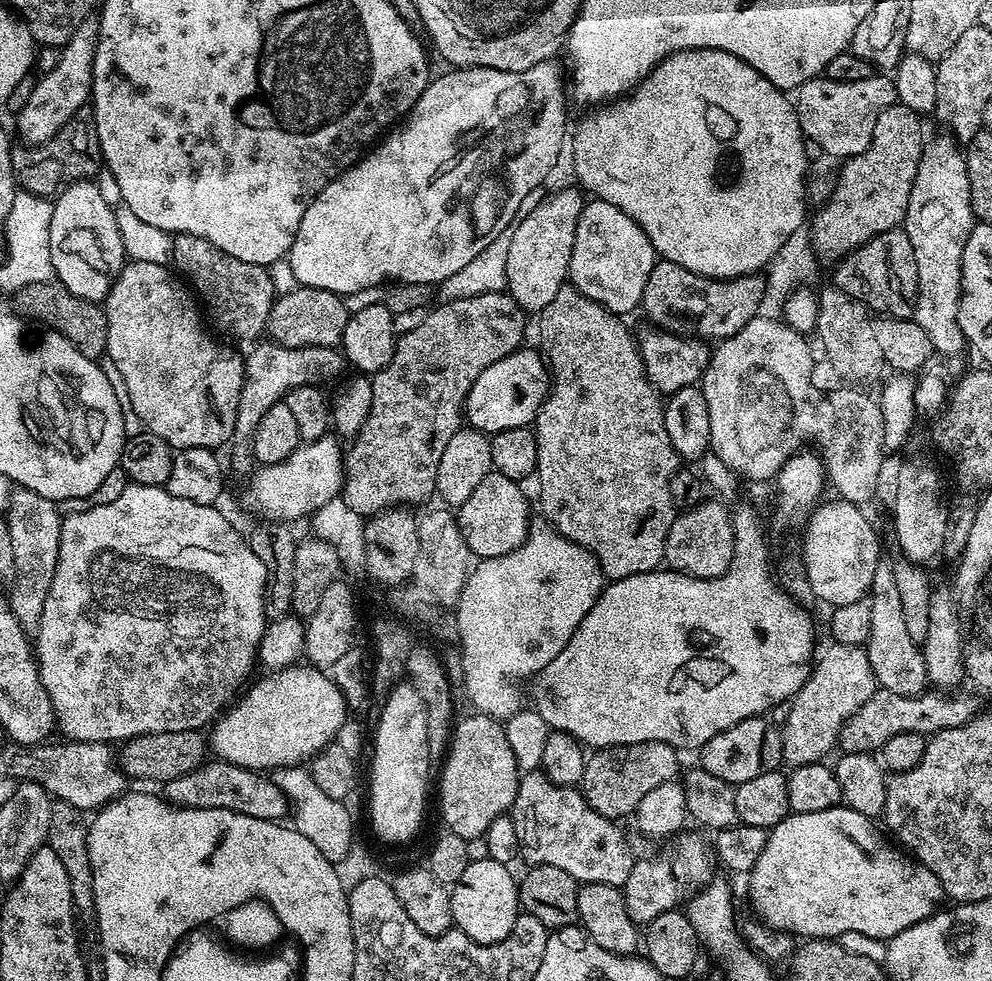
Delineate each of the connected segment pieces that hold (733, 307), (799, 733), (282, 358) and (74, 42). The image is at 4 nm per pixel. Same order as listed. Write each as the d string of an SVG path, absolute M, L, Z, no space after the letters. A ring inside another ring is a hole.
M657 259L654 270L650 270L650 278L646 278L642 312L656 323L653 325L657 329L703 338L708 342L719 342L728 336L738 334L738 330L742 330L742 326L746 326L746 322L750 322L757 315L759 302L763 298L764 283L765 277L760 274L735 276L727 281L728 324L704 324L706 277L694 274L694 270L686 270L686 266L678 266L678 262Z
M831 643L822 654L821 658L815 661L811 675L803 686L796 692L789 703L789 710L786 720L781 723L781 736L783 763L790 768L798 765L808 765L823 761L832 746L839 743L840 732L844 728L850 717L853 716L876 692L878 685L876 676L871 666L871 660L867 649L863 645L857 644L837 644Z
M275 342L267 343L257 343L255 345L257 348L252 353L247 353L242 394L238 398L238 414L230 441L232 468L236 472L245 472L245 474L251 473L254 468L252 439L258 428L258 422L262 420L266 410L281 403L290 390L307 384L327 385L327 380L335 381L344 372L343 368L346 368L346 361L336 348L287 348Z
M89 18L74 30L70 42L59 49L60 57L54 70L41 75L35 81L33 93L26 101L26 106L14 116L16 128L28 146L39 146L53 140L66 126L66 122L77 119L80 107L89 103L92 94L92 71L94 70L94 50L98 38L99 23Z

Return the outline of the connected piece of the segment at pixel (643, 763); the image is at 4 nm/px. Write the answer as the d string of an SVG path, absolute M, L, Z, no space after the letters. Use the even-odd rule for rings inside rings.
M666 742L619 744L598 748L585 759L585 772L578 787L584 800L593 810L605 816L607 820L620 822L623 821L623 816L631 817L635 813L638 802L642 802L642 798L646 798L650 790L677 779L681 768L680 760L676 756L679 756L677 749L670 747Z

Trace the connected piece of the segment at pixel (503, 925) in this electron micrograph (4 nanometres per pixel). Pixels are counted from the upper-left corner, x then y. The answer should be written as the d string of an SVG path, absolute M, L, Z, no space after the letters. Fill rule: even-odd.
M487 859L468 863L456 884L451 885L452 923L459 931L479 944L502 942L521 911L518 880L512 877L512 868L507 864Z

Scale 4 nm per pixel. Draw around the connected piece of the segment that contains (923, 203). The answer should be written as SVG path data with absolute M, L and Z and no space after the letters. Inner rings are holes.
M943 135L936 136L929 144L927 141L923 145L902 227L910 238L910 246L914 246L914 262L918 266L918 294L914 319L926 330L933 353L956 356L966 348L962 326L958 326L958 302L962 286L962 250L966 246L966 238L970 238L972 233L974 217L970 202L970 174L966 174L961 145L951 135Z

